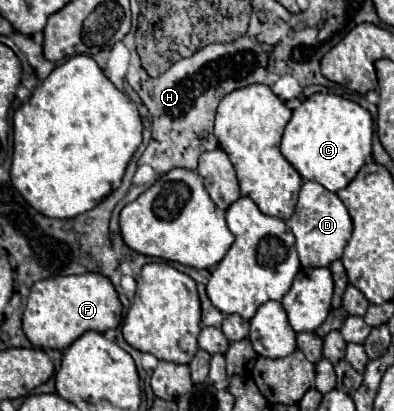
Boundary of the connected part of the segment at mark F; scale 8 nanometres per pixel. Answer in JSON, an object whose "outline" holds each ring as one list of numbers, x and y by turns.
{"outline":[[84,273,36,281,28,295,22,327,34,347,50,347,62,351,84,331,104,333,106,329,116,329,120,319,122,303,110,279,100,273]]}

